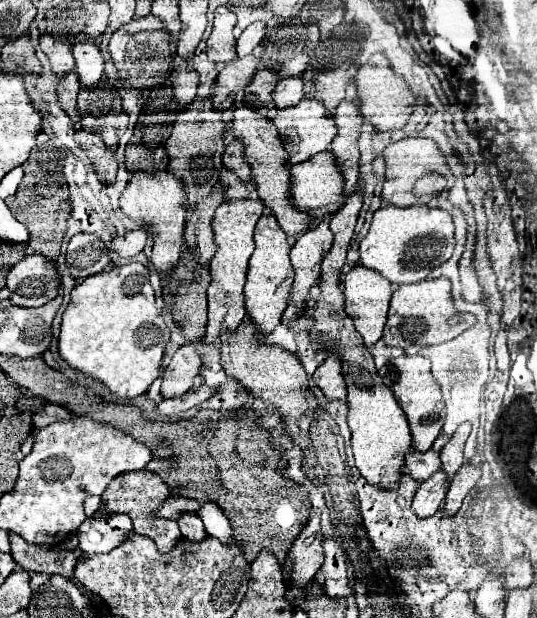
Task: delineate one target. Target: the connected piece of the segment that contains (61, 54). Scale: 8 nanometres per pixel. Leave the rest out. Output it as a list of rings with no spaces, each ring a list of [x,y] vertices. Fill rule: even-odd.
[[[44,34],[40,38],[40,48],[50,60],[50,70],[56,76],[64,76],[70,70],[74,70],[74,58],[72,58],[72,48],[62,42],[54,42],[50,34]]]

